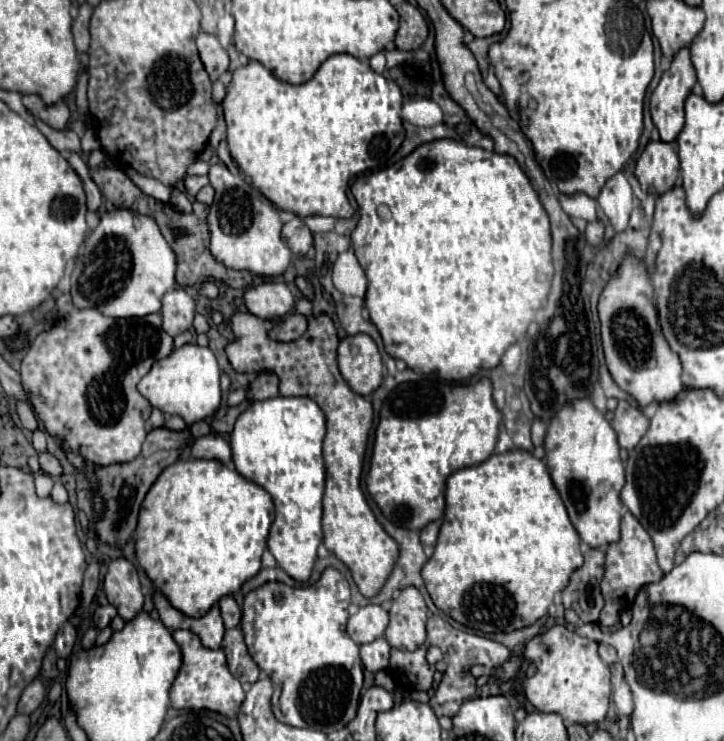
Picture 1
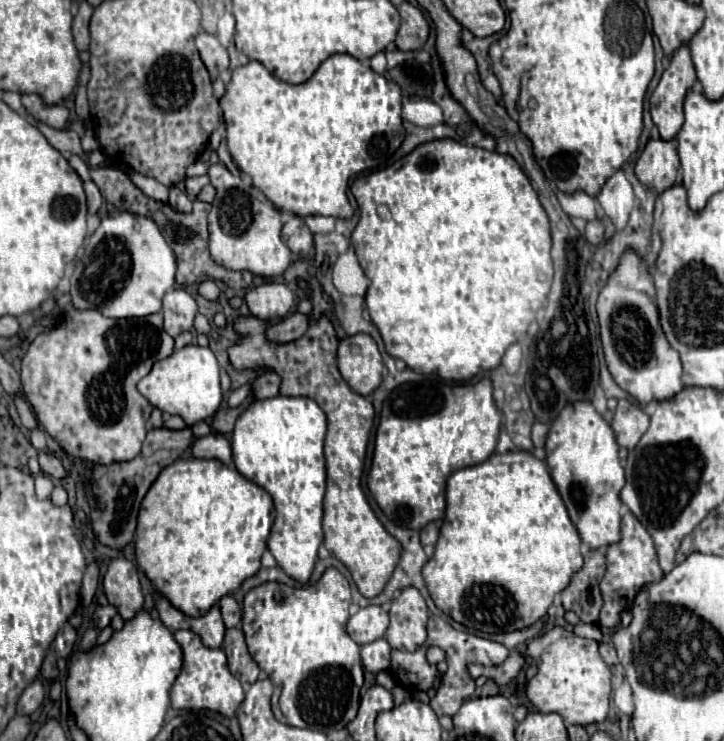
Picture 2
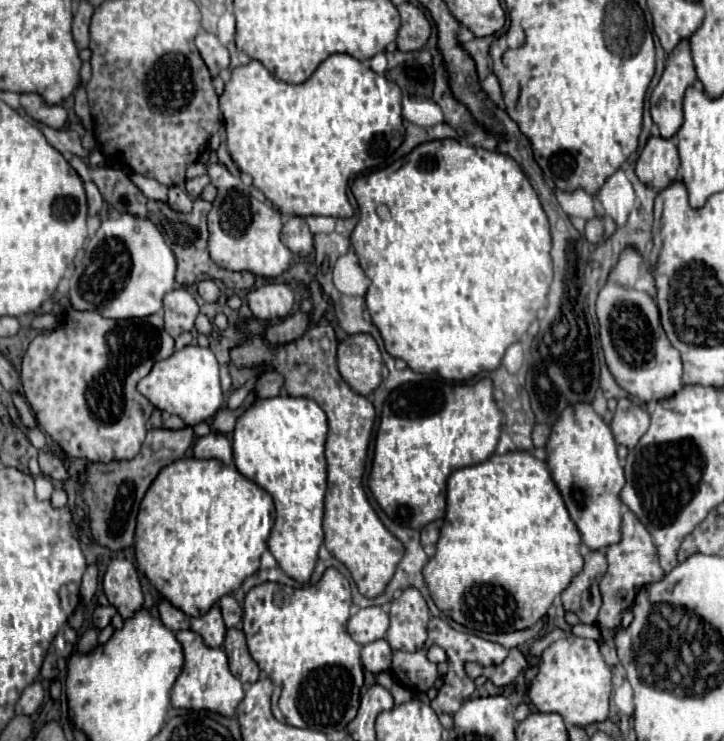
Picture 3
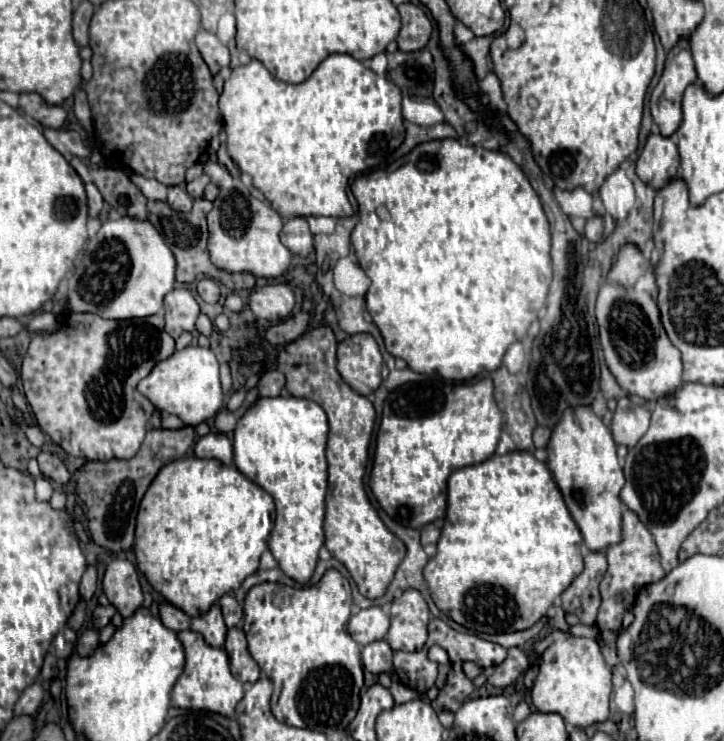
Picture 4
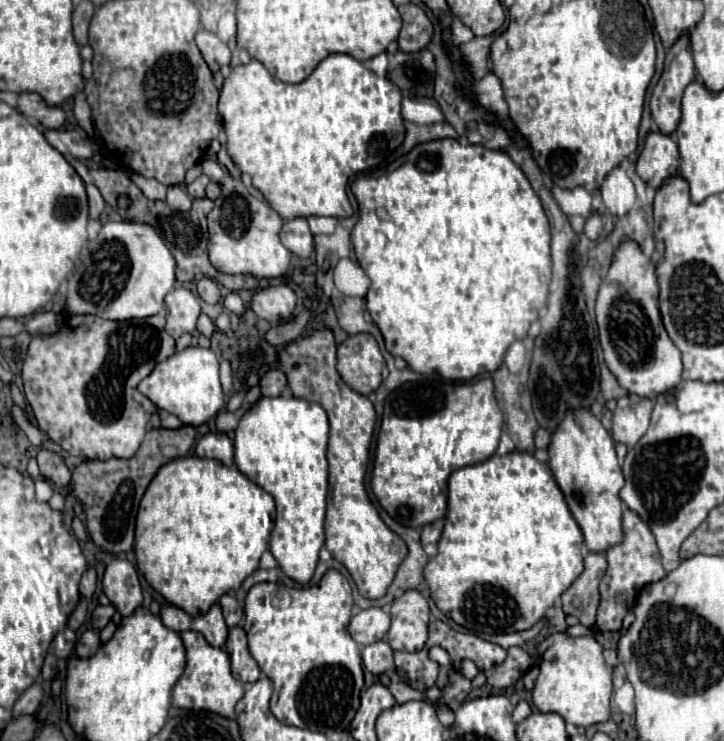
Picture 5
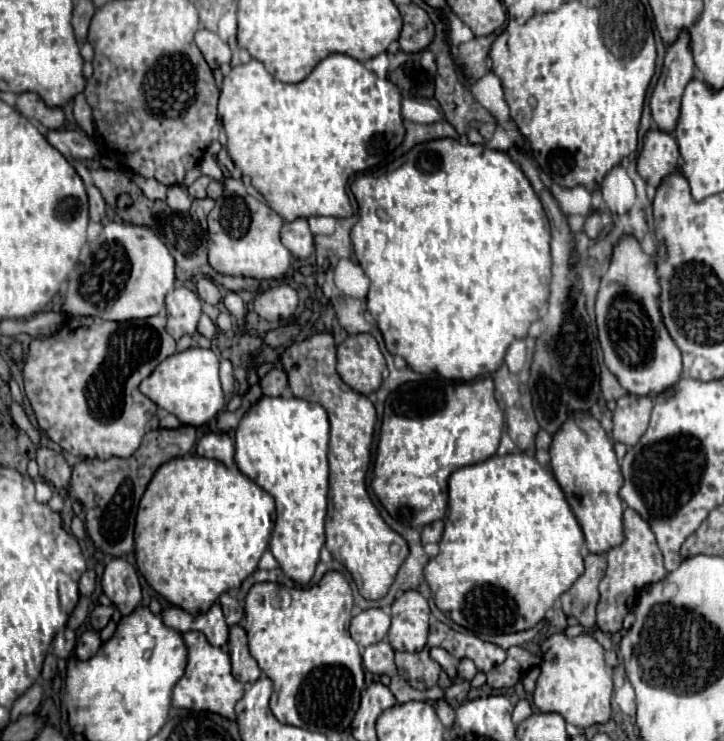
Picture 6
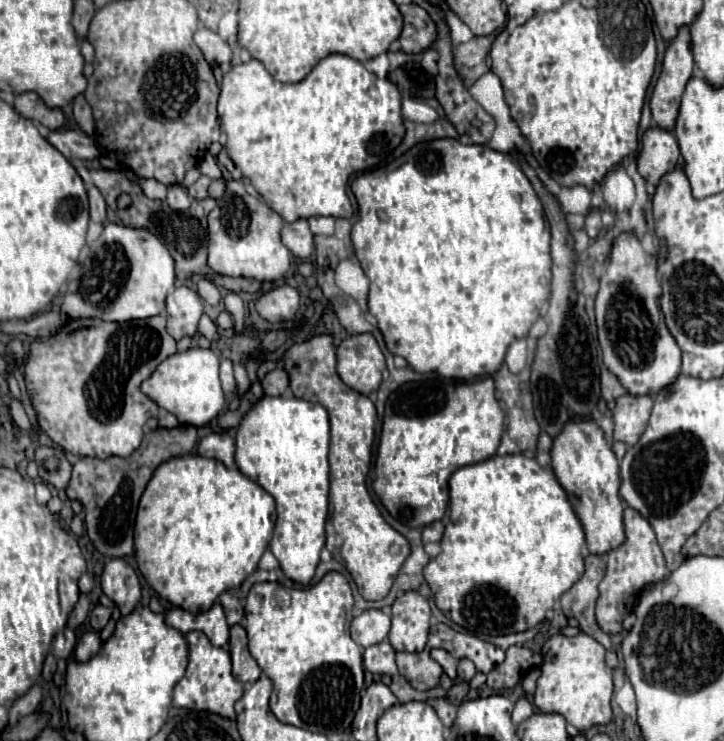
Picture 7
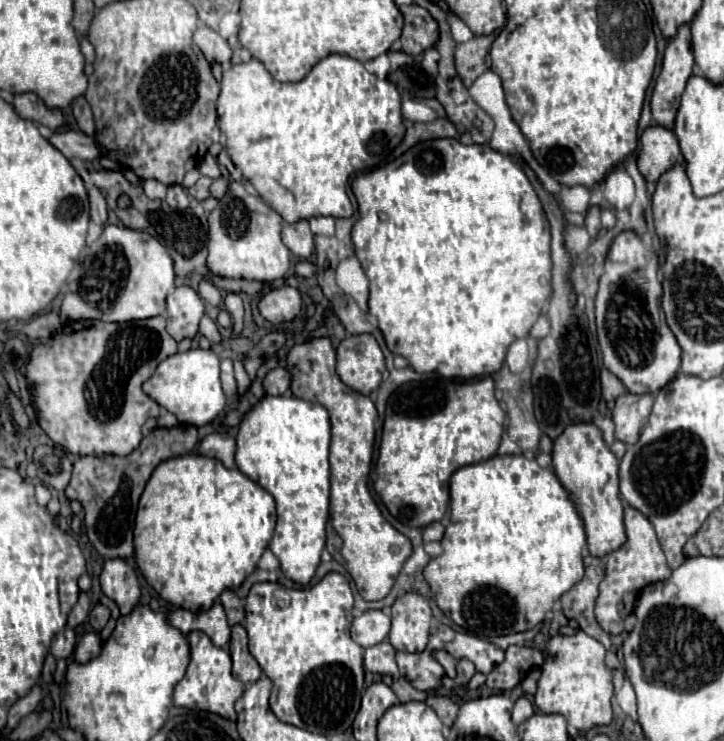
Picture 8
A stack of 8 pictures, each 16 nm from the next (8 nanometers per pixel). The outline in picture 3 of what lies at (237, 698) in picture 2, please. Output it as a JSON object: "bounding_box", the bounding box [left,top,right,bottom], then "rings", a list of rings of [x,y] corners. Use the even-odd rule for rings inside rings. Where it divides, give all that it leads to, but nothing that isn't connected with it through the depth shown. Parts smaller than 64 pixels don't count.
{"bounding_box":[171,630,244,716],"rings":[[[192,630],[176,632],[176,640],[184,648],[184,668],[174,682],[171,696],[171,706],[174,708],[188,708],[188,710],[212,710],[222,716],[234,716],[238,704],[244,698],[244,690],[240,680],[236,680],[228,670],[226,652],[222,648],[208,648],[202,638]]]}

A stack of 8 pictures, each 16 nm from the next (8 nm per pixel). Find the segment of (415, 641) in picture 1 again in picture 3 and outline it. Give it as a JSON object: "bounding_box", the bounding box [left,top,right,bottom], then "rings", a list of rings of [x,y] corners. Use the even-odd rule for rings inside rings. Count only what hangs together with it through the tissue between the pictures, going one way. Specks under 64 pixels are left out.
{"bounding_box":[386,588,428,652],"rings":[[[406,588],[400,598],[392,600],[390,628],[386,640],[394,650],[414,652],[426,642],[428,606],[416,588]]]}

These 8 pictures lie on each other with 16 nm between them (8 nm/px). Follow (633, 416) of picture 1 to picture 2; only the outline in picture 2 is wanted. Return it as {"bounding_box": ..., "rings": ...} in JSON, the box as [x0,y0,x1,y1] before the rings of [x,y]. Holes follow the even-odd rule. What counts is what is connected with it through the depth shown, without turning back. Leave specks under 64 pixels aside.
{"bounding_box":[612,400,650,450],"rings":[[[628,400],[618,402],[618,408],[612,418],[612,430],[622,448],[632,450],[648,430],[648,424],[650,418],[644,414],[640,406],[630,404]]]}

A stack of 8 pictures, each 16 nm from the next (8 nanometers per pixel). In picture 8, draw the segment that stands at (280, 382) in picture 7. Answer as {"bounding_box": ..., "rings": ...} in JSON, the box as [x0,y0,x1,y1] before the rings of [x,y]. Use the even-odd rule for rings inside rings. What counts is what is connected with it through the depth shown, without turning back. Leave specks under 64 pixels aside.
{"bounding_box":[264,368,290,396],"rings":[[[274,368],[264,378],[264,392],[270,396],[280,396],[290,388],[290,374],[286,368]]]}

